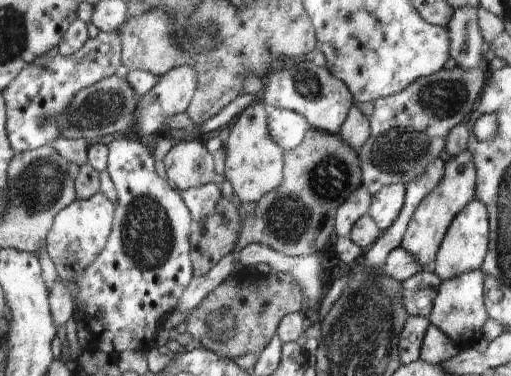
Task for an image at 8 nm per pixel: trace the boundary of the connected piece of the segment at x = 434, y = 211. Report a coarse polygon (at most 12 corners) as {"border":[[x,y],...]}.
{"border":[[467,148],[444,163],[440,184],[416,207],[401,247],[425,270],[452,219],[476,196]]}

